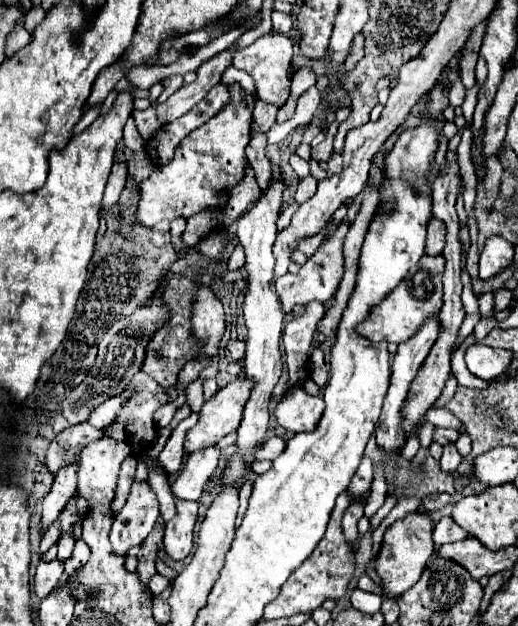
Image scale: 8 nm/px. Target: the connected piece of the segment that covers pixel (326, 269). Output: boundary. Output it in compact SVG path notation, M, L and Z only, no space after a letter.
M341 221L337 225L337 229L331 233L331 237L319 245L319 249L307 259L307 263L301 267L301 271L297 275L287 273L287 275L277 279L275 289L277 289L277 295L281 299L283 311L291 311L293 305L297 305L297 303L303 303L303 305L307 305L311 301L325 303L335 295L339 281L343 277L343 253L341 253L341 249L343 249L343 239L345 239L347 231L349 231L349 223Z

